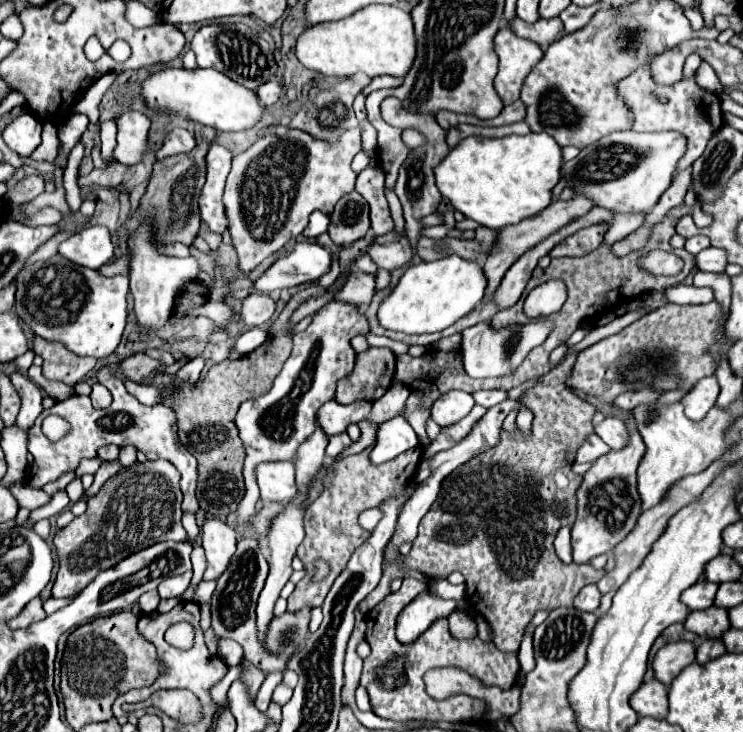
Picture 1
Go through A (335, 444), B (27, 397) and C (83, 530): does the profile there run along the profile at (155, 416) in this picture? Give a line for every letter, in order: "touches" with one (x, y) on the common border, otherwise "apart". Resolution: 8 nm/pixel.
A: apart
B: touches (36, 419)
C: touches (179, 478)

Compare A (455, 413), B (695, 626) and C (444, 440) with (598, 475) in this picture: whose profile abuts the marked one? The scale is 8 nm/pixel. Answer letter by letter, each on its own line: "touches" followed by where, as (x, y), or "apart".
A: apart
B: apart
C: apart

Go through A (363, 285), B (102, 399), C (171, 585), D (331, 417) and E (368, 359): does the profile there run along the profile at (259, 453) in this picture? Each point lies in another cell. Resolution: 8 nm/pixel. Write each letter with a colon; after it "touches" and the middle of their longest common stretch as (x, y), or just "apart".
A: touches (349, 303)
B: apart
C: apart
D: touches (320, 407)
E: touches (344, 376)

